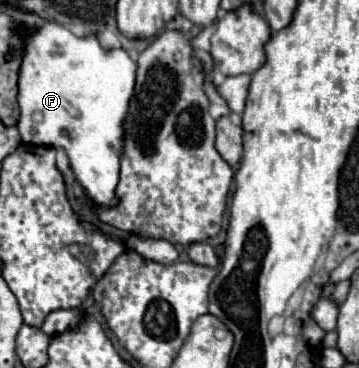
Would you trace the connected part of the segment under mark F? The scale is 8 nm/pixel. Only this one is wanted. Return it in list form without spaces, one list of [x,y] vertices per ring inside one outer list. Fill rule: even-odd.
[[[46,23],[28,33],[26,45],[18,79],[22,111],[18,131],[24,143],[62,147],[90,203],[104,209],[116,207],[122,121],[134,95],[136,63],[122,47],[102,51],[96,35],[76,37],[58,23]]]

